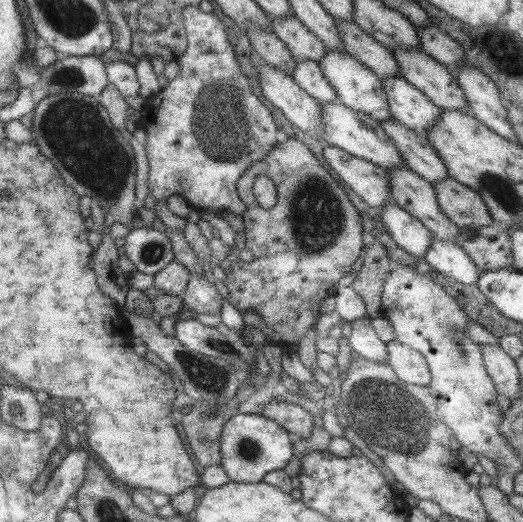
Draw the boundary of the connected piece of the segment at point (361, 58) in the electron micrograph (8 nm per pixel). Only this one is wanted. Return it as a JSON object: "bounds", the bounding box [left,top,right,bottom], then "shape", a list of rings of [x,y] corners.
{"bounds":[334,18,401,79],"shape":[[[334,18],[334,25],[342,39],[344,53],[367,66],[380,79],[401,76],[391,50],[376,42],[372,35],[365,34],[355,23],[338,18]]]}

